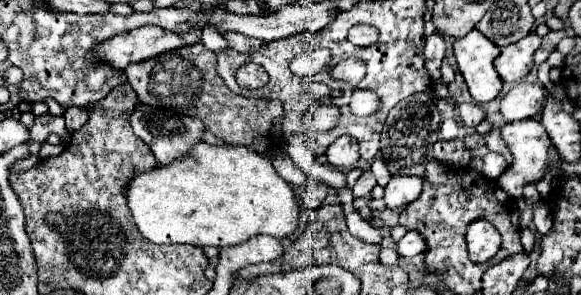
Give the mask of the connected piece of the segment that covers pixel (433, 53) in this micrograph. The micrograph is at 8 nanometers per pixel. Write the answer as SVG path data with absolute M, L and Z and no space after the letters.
M434 32L432 36L426 38L424 56L426 56L426 68L428 68L430 76L432 76L436 82L442 82L442 76L440 76L440 64L442 64L444 56L446 56L446 42L444 42L442 34Z

